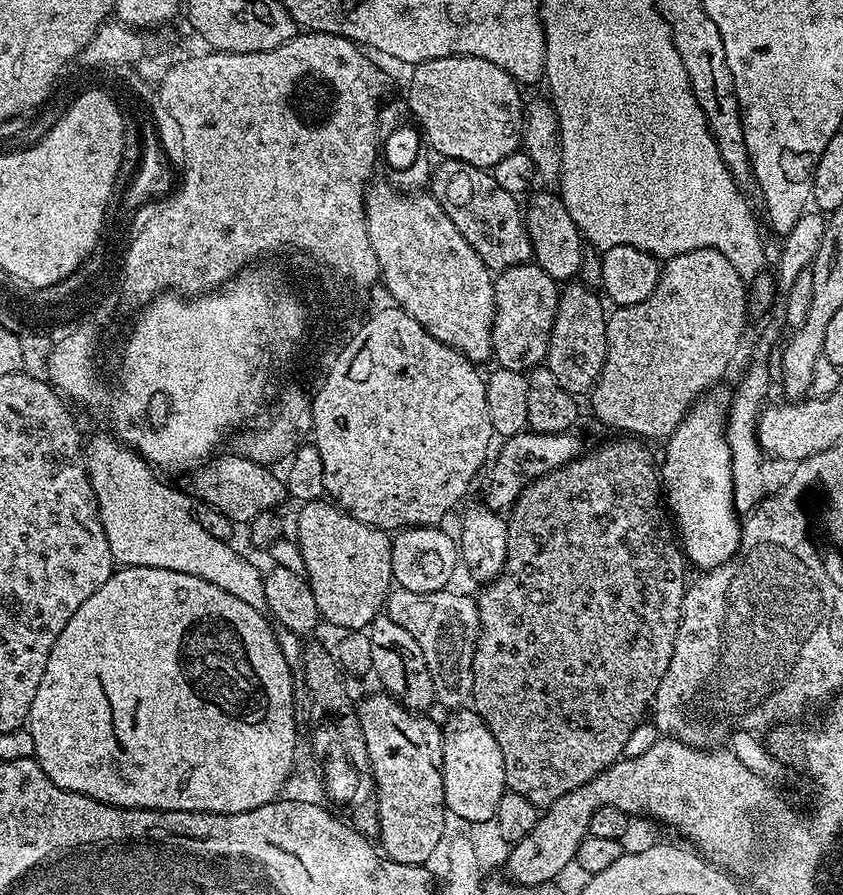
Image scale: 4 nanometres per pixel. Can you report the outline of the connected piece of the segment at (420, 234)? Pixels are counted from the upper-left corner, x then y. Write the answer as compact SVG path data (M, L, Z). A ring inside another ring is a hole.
M377 179L375 182L369 183L368 189L364 192L364 209L366 210L366 230L370 234L370 246L374 250L374 258L378 258L378 266L380 267L379 279L384 280L384 288L392 295L391 303L402 309L406 314L410 314L410 318L414 318L414 322L418 322L418 326L422 326L434 338L438 338L438 342L442 342L446 346L450 346L472 361L473 364L483 365L483 360L491 361L492 354L492 322L496 317L496 285L494 276L483 264L482 258L475 253L469 242L463 238L458 232L458 227L454 226L454 222L450 220L449 215L443 210L442 206L427 191L420 190L415 194L411 192L402 192L399 188L393 186L387 179Z

